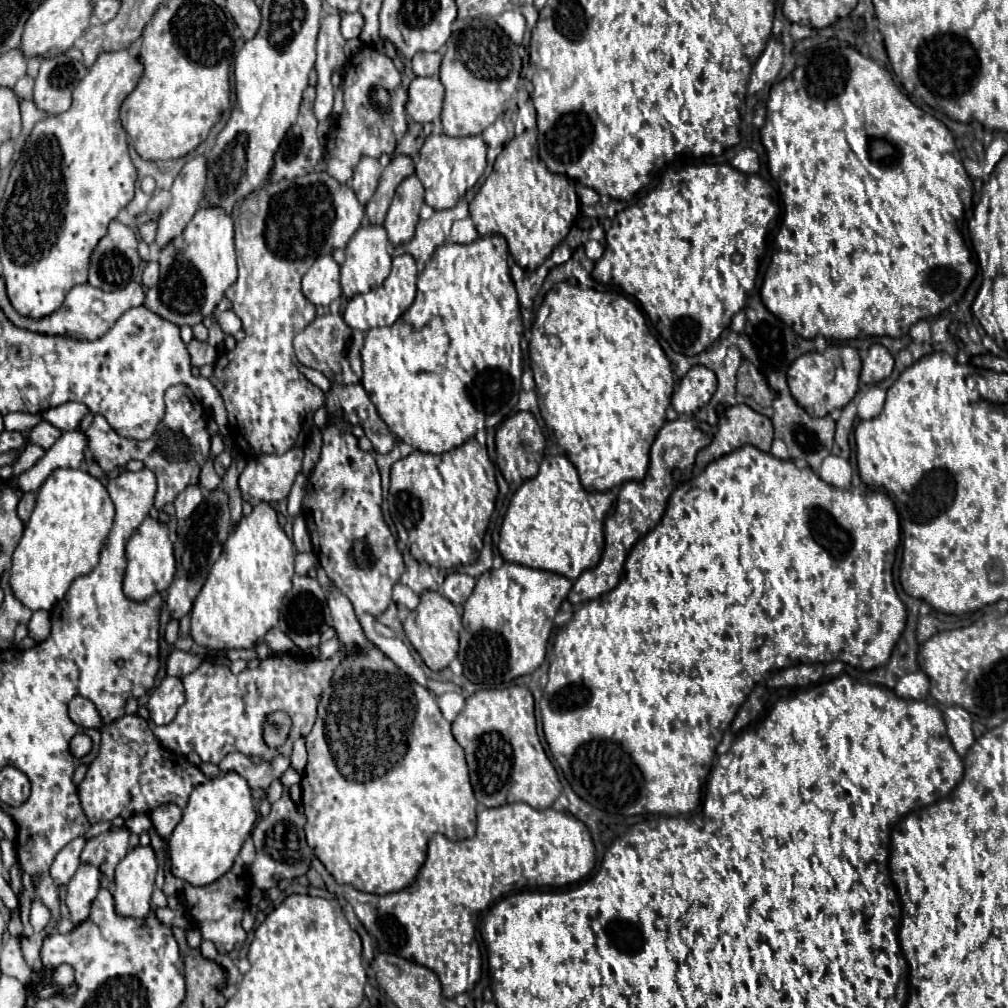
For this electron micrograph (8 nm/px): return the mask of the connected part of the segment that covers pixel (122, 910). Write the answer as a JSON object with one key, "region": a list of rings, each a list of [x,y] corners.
{"region":[[[151,845],[131,849],[115,869],[115,905],[119,915],[143,917],[155,887],[155,851]]]}

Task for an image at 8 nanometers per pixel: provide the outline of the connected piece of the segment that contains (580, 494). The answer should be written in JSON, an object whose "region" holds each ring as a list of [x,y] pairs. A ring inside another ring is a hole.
{"region":[[[565,455],[545,457],[539,473],[527,479],[509,503],[501,525],[499,553],[505,561],[553,571],[575,581],[583,571],[599,563],[605,545],[604,521],[615,502],[611,491],[586,491],[579,483],[577,469]]]}

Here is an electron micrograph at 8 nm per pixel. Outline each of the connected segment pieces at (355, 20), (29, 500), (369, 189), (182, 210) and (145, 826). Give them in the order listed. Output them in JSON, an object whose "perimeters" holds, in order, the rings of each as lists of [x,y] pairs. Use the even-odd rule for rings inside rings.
{"perimeters":[[[[343,13],[341,15],[341,33],[345,39],[359,37],[363,25],[365,25],[365,19],[361,13]]],[[[25,493],[25,495],[21,497],[21,501],[19,501],[19,507],[17,507],[19,517],[21,517],[25,523],[27,523],[27,519],[29,519],[29,515],[31,515],[33,507],[35,507],[35,493]]],[[[363,157],[359,161],[359,165],[355,167],[351,189],[355,191],[361,205],[365,205],[373,197],[381,171],[383,171],[383,167],[381,167],[379,159],[375,159],[375,157]]],[[[195,157],[189,163],[185,163],[181,173],[173,181],[169,189],[171,203],[157,219],[155,245],[159,249],[163,249],[171,239],[181,235],[191,217],[201,207],[205,175],[207,175],[205,157]]],[[[141,813],[141,815],[131,815],[127,821],[125,821],[127,829],[141,835],[143,831],[149,831],[151,829],[151,817],[149,813]]]]}

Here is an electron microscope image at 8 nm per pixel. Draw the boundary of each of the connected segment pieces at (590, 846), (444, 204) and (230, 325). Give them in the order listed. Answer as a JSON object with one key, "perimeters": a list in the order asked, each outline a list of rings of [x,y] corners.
{"perimeters":[[[[507,803],[477,813],[477,835],[473,839],[449,841],[445,835],[435,835],[429,841],[425,865],[421,867],[415,883],[411,883],[407,889],[389,895],[363,893],[351,885],[343,889],[347,903],[375,939],[377,949],[435,971],[443,985],[443,995],[453,999],[459,993],[471,991],[481,976],[481,955],[475,940],[477,919],[481,911],[511,891],[537,885],[563,887],[577,883],[587,877],[594,866],[595,847],[591,833],[579,819],[553,809],[537,811],[527,803]]],[[[429,135],[419,151],[415,173],[423,183],[424,200],[433,209],[449,209],[465,195],[469,187],[477,183],[477,179],[485,171],[485,141],[477,137],[447,137],[447,135]]],[[[233,311],[217,313],[215,319],[217,319],[217,323],[219,323],[219,327],[223,329],[225,335],[235,335],[241,329],[241,319]]]]}

